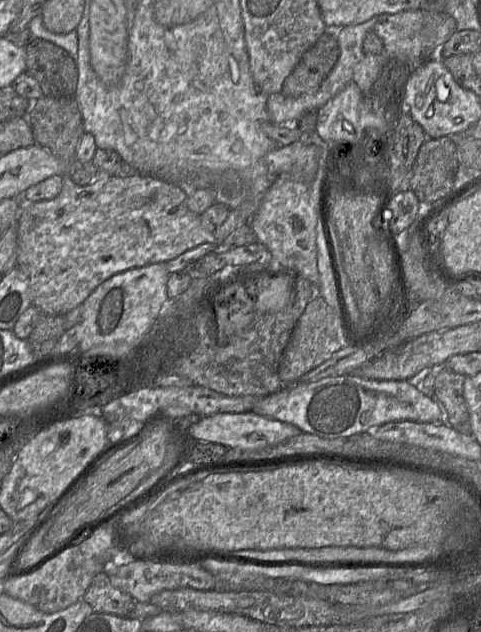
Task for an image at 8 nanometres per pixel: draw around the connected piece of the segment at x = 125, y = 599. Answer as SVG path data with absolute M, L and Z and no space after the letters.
M105 572L96 574L83 598L94 612L127 616L136 602L128 593L114 587Z

